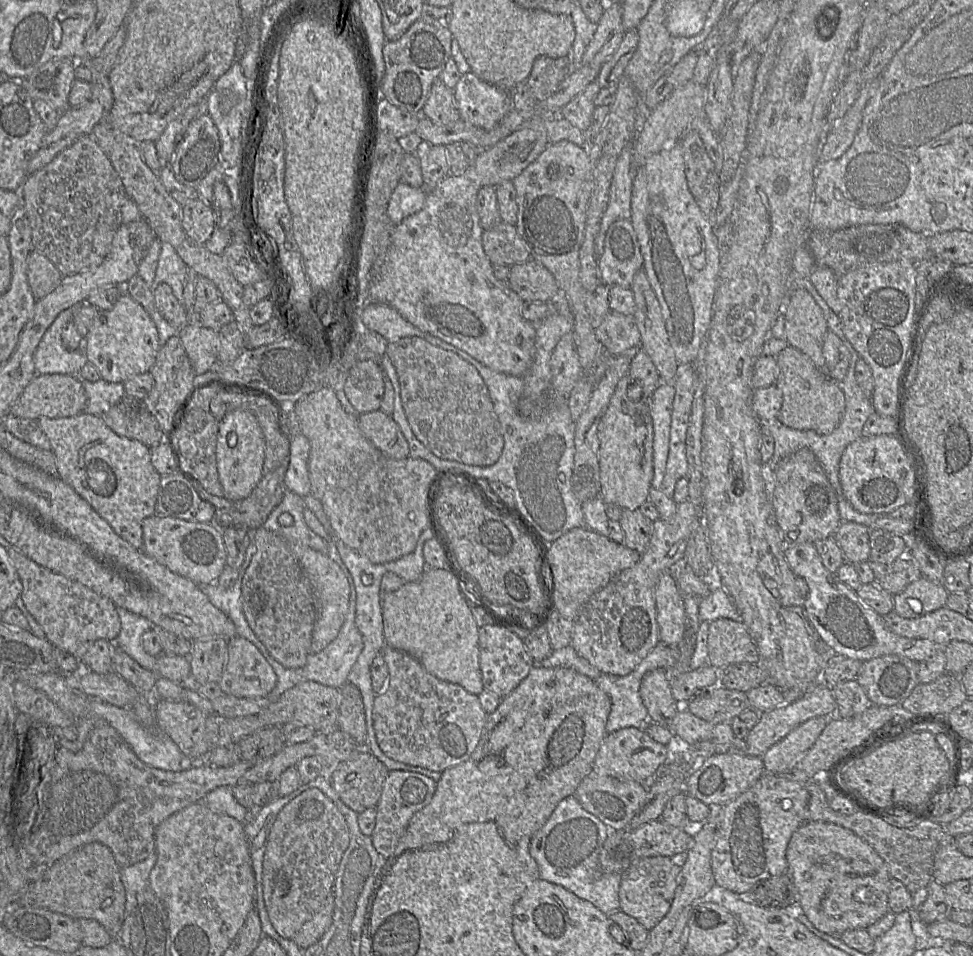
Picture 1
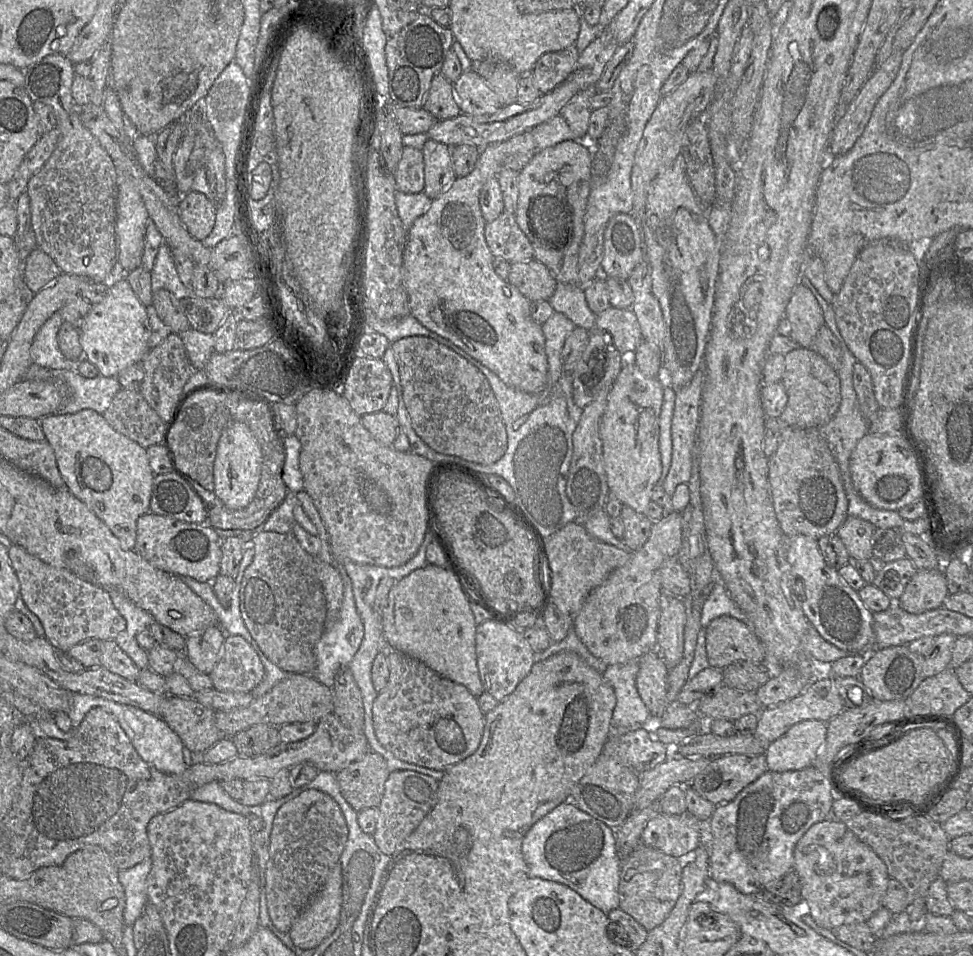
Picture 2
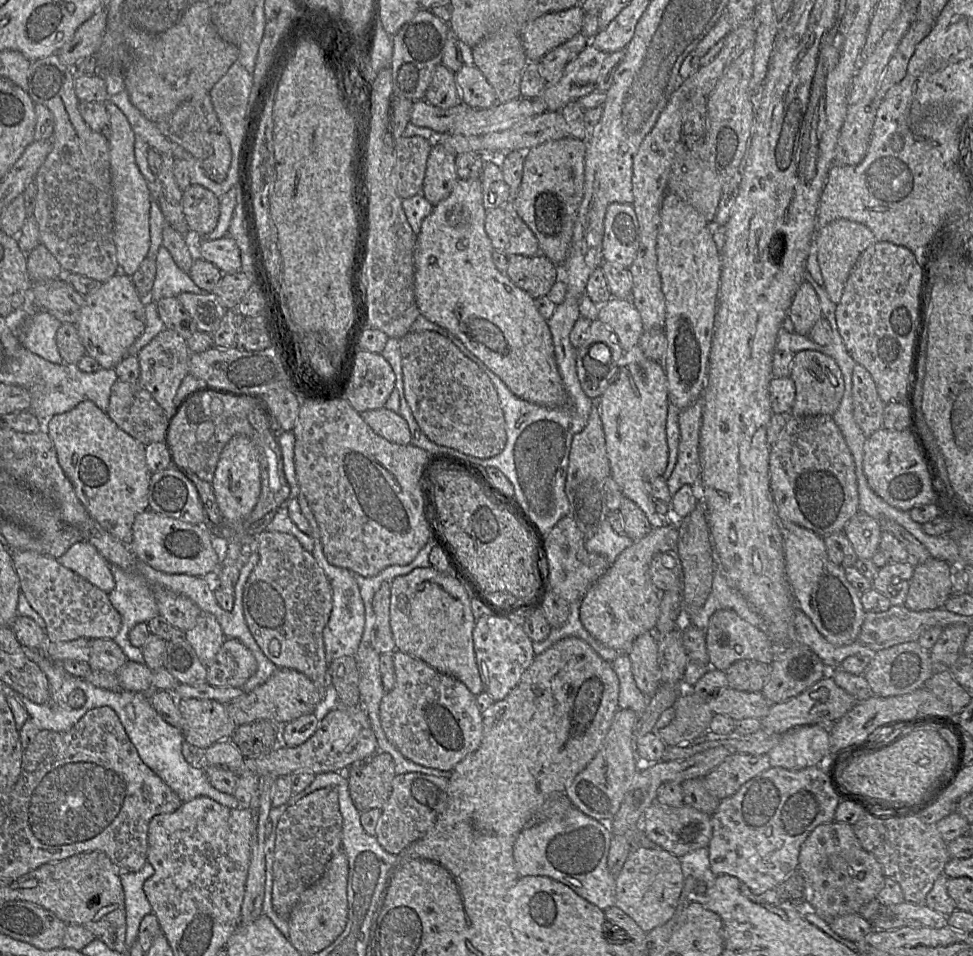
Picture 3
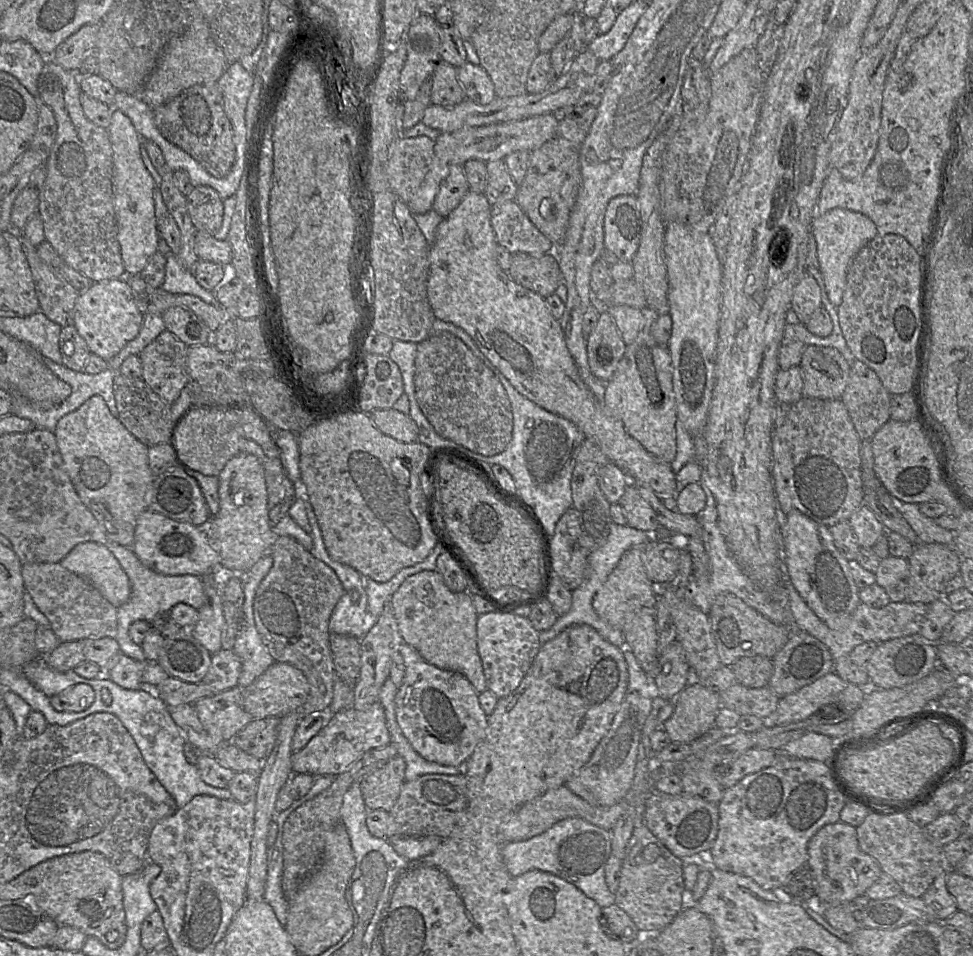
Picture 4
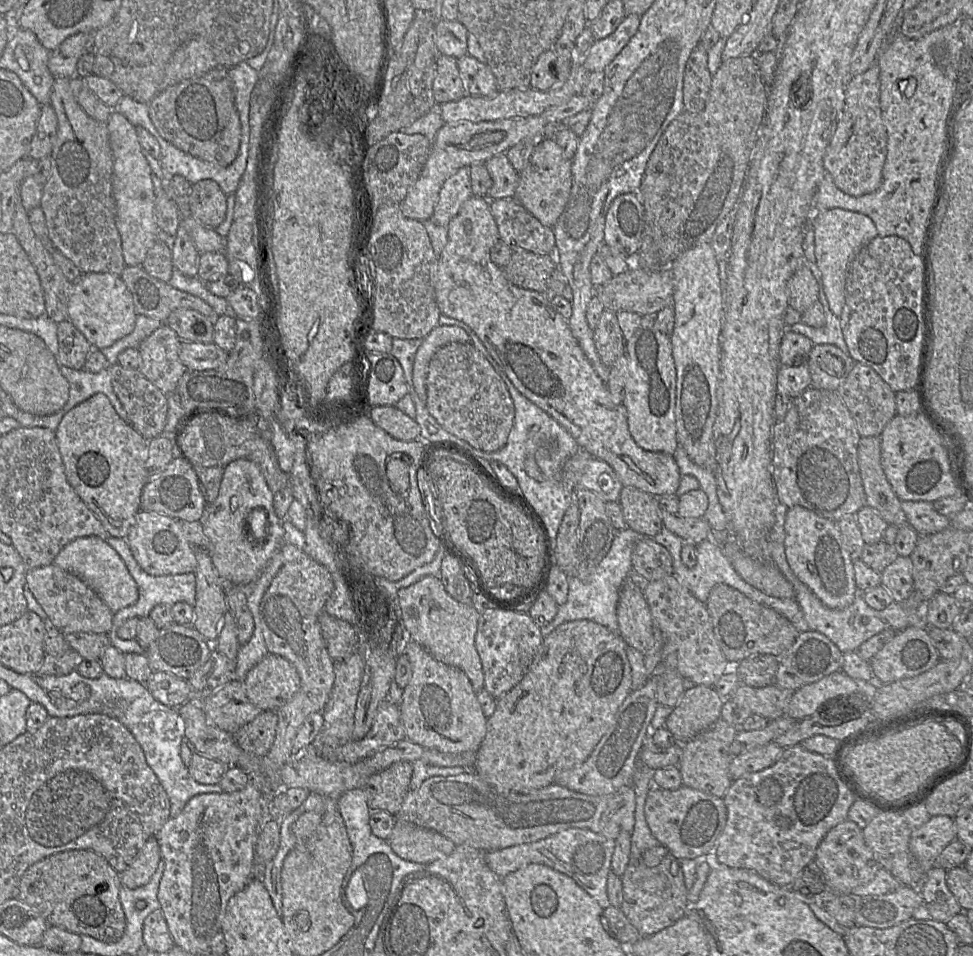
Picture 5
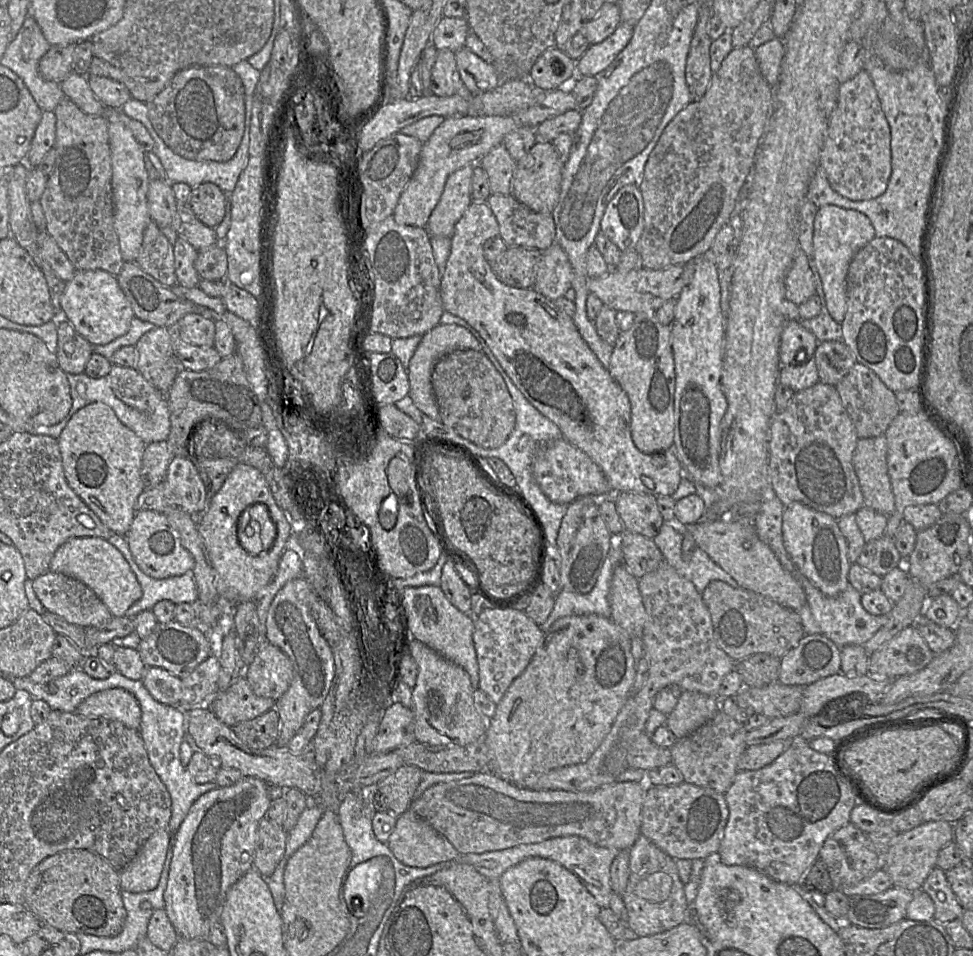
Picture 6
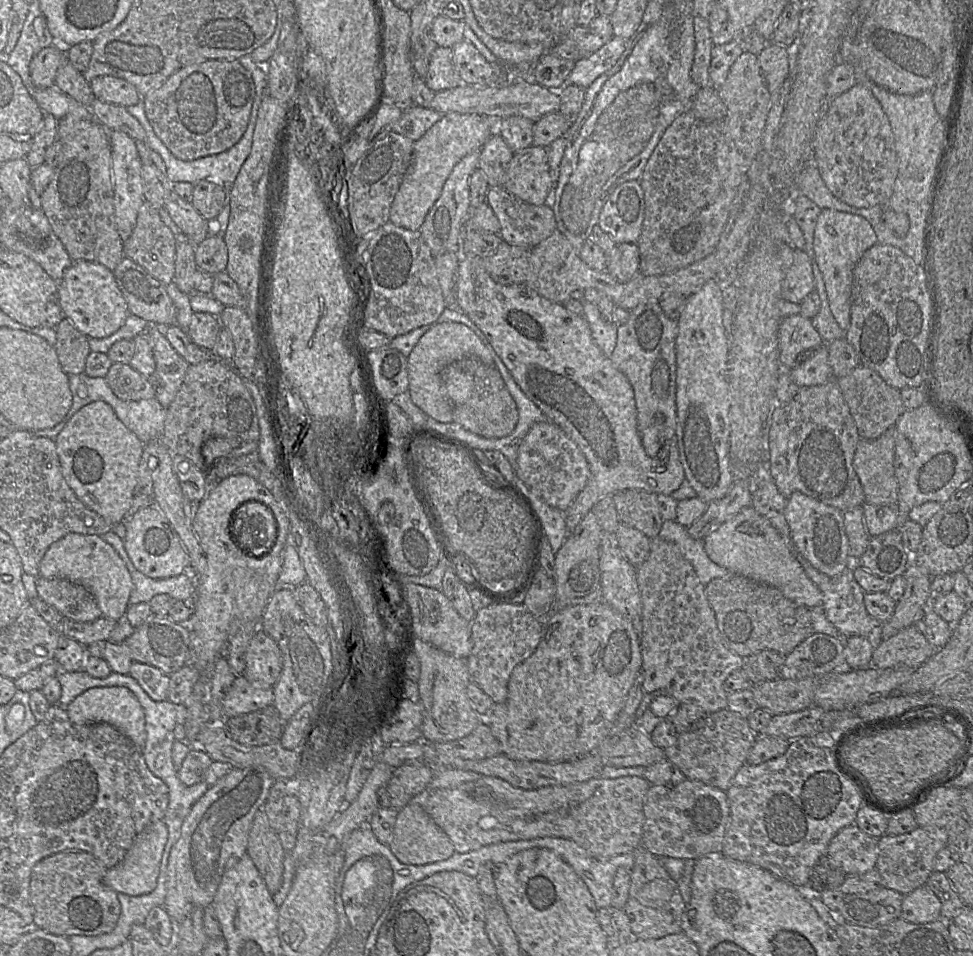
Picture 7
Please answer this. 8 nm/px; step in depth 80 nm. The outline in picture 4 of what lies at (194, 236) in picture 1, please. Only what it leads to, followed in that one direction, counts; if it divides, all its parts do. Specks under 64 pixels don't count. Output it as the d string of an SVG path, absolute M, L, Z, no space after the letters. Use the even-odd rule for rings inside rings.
M193 187L186 195L186 207L196 231L213 235L219 230L223 220L223 200L212 187Z

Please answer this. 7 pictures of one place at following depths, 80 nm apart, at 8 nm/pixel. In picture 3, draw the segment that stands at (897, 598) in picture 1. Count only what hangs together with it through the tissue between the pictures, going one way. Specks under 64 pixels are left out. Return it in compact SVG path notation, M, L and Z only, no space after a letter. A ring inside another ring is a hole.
M931 556L921 564L915 564L904 606L911 611L935 610L942 608L950 597L953 566Z

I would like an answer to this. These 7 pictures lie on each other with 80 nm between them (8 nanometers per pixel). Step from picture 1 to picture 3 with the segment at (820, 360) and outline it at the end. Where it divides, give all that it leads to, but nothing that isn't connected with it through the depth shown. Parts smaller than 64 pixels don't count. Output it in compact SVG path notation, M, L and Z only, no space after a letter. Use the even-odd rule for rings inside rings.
M803 281L798 287L788 310L794 332L808 336L812 327L821 319L822 311L819 299L812 286Z

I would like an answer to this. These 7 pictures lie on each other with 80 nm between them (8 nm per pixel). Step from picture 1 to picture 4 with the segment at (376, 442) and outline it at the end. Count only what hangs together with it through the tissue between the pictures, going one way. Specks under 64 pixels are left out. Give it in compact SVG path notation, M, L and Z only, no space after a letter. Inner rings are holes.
M394 408L378 409L368 415L383 434L403 443L418 442L417 425L409 415Z

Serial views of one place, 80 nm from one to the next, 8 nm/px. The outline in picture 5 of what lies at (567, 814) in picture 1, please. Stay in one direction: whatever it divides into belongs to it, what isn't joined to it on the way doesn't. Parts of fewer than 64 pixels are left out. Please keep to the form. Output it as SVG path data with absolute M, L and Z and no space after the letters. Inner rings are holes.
M569 828L545 839L486 852L487 866L502 880L505 876L530 864L543 864L571 877L594 898L602 909L611 906L607 894L607 879L611 872L615 840L588 829Z

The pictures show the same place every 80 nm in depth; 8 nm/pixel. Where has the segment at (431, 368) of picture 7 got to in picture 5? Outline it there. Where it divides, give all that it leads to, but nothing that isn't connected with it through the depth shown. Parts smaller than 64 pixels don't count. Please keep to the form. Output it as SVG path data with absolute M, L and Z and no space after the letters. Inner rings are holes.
M437 325L423 341L416 352L413 364L413 388L421 401L426 401L427 368L435 352L452 342L470 343L466 331L458 326Z

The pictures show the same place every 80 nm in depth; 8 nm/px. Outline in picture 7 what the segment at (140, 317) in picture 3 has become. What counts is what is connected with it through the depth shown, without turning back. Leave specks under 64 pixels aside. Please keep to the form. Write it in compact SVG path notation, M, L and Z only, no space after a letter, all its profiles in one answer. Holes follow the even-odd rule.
M90 261L72 262L58 282L58 298L64 318L88 338L106 338L125 323L129 310L113 272Z

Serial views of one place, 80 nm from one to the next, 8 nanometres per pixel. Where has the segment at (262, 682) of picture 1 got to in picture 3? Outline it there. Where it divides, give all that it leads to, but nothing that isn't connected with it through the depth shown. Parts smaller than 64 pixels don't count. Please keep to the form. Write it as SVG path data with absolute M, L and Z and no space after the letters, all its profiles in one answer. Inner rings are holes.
M225 639L215 659L207 668L207 684L241 688L256 672L257 661L240 640Z

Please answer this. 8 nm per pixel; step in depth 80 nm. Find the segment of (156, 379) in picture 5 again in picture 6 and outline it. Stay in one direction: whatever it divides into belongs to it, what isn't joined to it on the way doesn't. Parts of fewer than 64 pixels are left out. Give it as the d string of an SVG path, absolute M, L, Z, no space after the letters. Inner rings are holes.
M155 327L143 334L135 345L137 350L136 369L154 387L165 395L173 385L180 369L180 364L175 357L172 348L171 329L166 327Z

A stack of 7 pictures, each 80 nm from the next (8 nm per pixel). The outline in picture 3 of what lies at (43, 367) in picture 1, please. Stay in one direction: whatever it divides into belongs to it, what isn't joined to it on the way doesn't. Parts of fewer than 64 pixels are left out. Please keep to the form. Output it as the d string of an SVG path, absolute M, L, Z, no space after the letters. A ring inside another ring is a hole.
M35 311L22 322L17 336L20 343L30 352L55 364L63 359L56 344L56 332L61 322L45 311Z

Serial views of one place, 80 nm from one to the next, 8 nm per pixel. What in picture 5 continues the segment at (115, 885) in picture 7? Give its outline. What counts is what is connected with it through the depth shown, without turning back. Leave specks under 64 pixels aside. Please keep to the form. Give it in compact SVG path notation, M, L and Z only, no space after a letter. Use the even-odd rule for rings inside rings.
M154 836L150 837L133 863L123 872L119 873L122 886L135 889L146 885L161 860L158 842Z

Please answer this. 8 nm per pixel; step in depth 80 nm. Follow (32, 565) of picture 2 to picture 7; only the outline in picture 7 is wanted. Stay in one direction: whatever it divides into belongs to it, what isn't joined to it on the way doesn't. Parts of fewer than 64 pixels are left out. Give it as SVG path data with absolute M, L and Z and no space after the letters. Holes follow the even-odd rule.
M36 577L38 597L64 618L93 622L102 617L93 595L83 586L60 578Z

